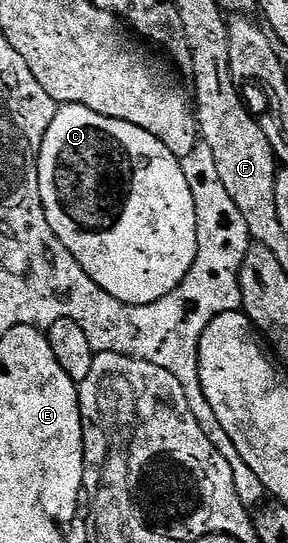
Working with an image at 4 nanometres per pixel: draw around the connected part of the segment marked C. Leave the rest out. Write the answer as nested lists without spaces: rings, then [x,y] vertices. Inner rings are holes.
[[[61,104],[54,123],[50,123],[50,131],[46,131],[46,139],[42,143],[40,166],[42,184],[48,188],[46,203],[52,208],[51,215],[56,221],[56,227],[60,229],[59,236],[68,240],[68,245],[73,245],[80,252],[80,257],[84,257],[88,269],[92,269],[92,273],[96,273],[96,277],[100,277],[100,281],[104,281],[104,285],[108,285],[108,289],[116,293],[118,299],[124,297],[132,305],[143,307],[170,295],[186,279],[187,273],[194,267],[196,252],[200,250],[200,221],[196,218],[196,200],[184,174],[181,158],[172,154],[168,145],[134,123],[98,115],[98,111],[90,111],[90,107],[85,105]]]

